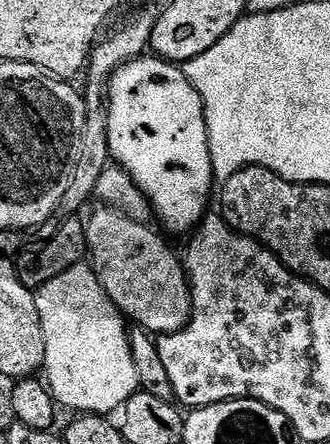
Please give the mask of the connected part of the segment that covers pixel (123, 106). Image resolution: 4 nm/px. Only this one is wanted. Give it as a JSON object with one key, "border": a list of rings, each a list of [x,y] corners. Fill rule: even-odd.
{"border":[[[143,55],[137,57],[134,61],[129,61],[127,65],[122,65],[110,77],[110,84],[106,90],[106,142],[110,148],[110,156],[113,164],[118,165],[126,174],[132,178],[136,187],[140,189],[143,195],[150,201],[150,208],[155,218],[162,220],[161,228],[163,230],[171,229],[174,233],[186,233],[197,229],[203,217],[207,216],[208,209],[206,204],[210,201],[210,188],[215,188],[216,178],[214,168],[212,167],[212,155],[208,147],[208,131],[206,130],[206,112],[204,111],[204,103],[200,99],[200,95],[196,91],[196,87],[192,87],[192,83],[188,80],[185,72],[177,64],[164,61],[157,55]]]}

